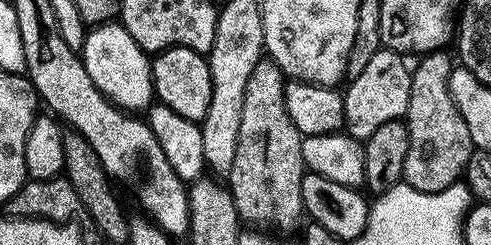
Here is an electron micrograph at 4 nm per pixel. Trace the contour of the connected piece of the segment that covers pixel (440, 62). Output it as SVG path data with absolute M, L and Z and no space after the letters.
M441 50L425 55L412 74L410 110L406 117L410 130L410 158L406 158L403 183L424 194L450 190L450 186L461 183L474 151L470 126L466 126L466 118L462 118L450 94L454 60L452 64L448 54Z

